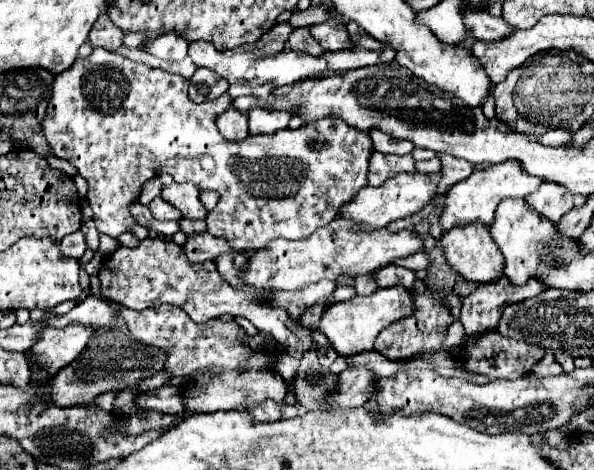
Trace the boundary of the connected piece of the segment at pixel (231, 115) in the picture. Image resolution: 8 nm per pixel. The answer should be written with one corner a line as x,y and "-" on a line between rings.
229,105
227,111
217,117
217,127
219,127
221,135
231,139
231,141
239,141
239,139
245,139
249,135
247,115
239,113
233,105

